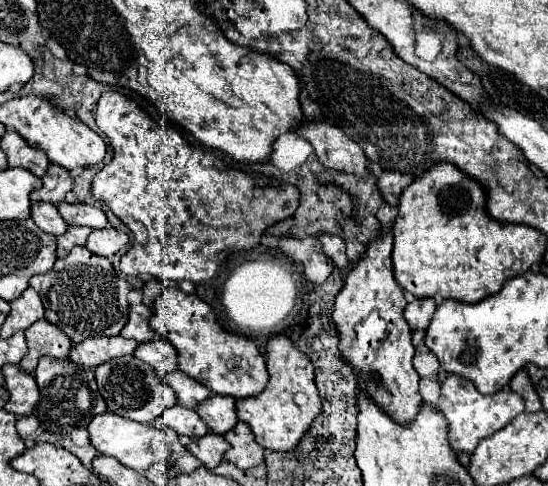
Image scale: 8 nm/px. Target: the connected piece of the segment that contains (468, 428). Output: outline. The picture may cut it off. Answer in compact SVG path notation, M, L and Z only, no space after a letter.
M449 375L441 383L441 397L437 401L437 411L449 423L449 445L455 453L473 453L483 437L493 435L503 429L511 419L523 413L523 399L511 389L501 389L493 395L481 395L475 385L459 375Z

